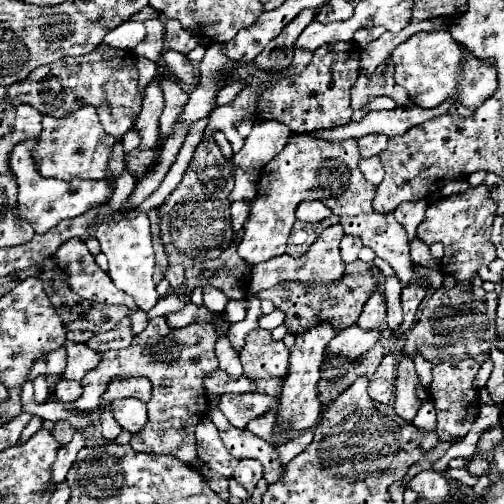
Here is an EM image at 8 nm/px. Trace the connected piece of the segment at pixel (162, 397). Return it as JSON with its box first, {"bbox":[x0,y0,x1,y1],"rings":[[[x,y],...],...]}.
{"bbox":[72,317,218,463],"rings":[[[154,317],[148,327],[134,335],[130,347],[100,353],[100,363],[84,375],[82,395],[72,403],[80,413],[94,413],[100,409],[100,397],[114,379],[146,377],[152,383],[152,399],[148,401],[148,425],[132,435],[130,447],[142,453],[172,453],[184,463],[196,459],[194,429],[208,411],[208,395],[204,379],[218,369],[214,343],[218,335],[210,323],[194,323],[172,329],[166,317]]]}

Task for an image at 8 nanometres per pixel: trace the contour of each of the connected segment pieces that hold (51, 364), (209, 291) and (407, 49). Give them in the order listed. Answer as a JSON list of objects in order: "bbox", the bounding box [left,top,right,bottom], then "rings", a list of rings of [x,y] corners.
[{"bbox":[28,349,66,381],"rings":[[[58,349],[58,351],[52,351],[50,355],[42,357],[42,359],[32,367],[28,379],[32,381],[32,379],[36,379],[38,375],[46,375],[46,377],[50,377],[50,379],[56,379],[56,377],[60,377],[60,375],[64,373],[64,369],[66,369],[66,351],[64,351],[64,349]]]},{"bbox":[204,287,228,313],"rings":[[[204,287],[204,303],[216,311],[216,313],[222,313],[226,303],[228,303],[228,297],[224,297],[224,291],[216,289],[216,287]]]},{"bbox":[392,31,498,109],"rings":[[[448,31],[416,33],[394,49],[392,61],[396,65],[396,83],[410,93],[412,103],[418,107],[430,109],[448,99],[454,99],[464,107],[476,109],[498,89],[496,65],[492,65],[492,61],[476,59],[472,53],[464,57],[462,45],[454,41]]]}]

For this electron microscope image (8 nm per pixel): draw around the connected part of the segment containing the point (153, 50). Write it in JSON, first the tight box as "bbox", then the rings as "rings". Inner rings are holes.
{"bbox":[134,19,164,63],"rings":[[[150,19],[144,25],[146,25],[146,37],[136,45],[134,53],[138,57],[146,57],[154,63],[160,63],[164,51],[164,25],[160,19]]]}

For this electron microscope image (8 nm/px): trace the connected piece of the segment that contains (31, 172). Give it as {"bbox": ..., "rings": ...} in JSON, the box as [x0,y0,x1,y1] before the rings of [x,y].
{"bbox":[8,137,112,233],"rings":[[[38,137],[24,139],[12,149],[10,159],[8,159],[8,167],[10,167],[10,171],[18,183],[18,203],[16,203],[18,213],[22,219],[32,223],[36,233],[46,233],[48,229],[56,227],[60,221],[84,215],[90,209],[110,201],[112,187],[106,179],[100,179],[100,181],[92,181],[92,179],[58,181],[58,179],[40,177],[40,173],[36,173],[36,159],[32,157],[36,145],[38,145]]]}

